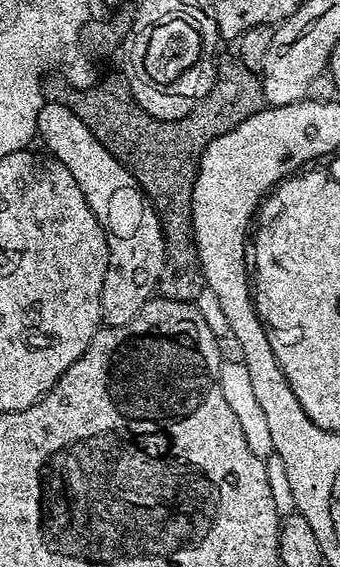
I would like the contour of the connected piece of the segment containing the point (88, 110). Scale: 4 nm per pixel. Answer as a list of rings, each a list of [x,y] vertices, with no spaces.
[[[232,59],[221,66],[219,64],[216,70],[215,84],[212,85],[207,95],[194,105],[194,110],[187,112],[182,119],[162,120],[142,111],[142,107],[132,98],[131,93],[123,84],[103,85],[103,83],[97,83],[89,89],[64,87],[64,90],[58,94],[58,100],[62,105],[69,105],[78,115],[78,119],[82,119],[82,123],[86,123],[86,127],[90,127],[91,133],[130,172],[133,169],[144,169],[144,167],[146,169],[162,169],[174,181],[188,181],[190,177],[196,177],[200,157],[210,142],[218,135],[224,135],[226,131],[233,130],[238,123],[244,122],[250,115],[260,112],[266,103],[259,74],[250,71],[239,60]]]

